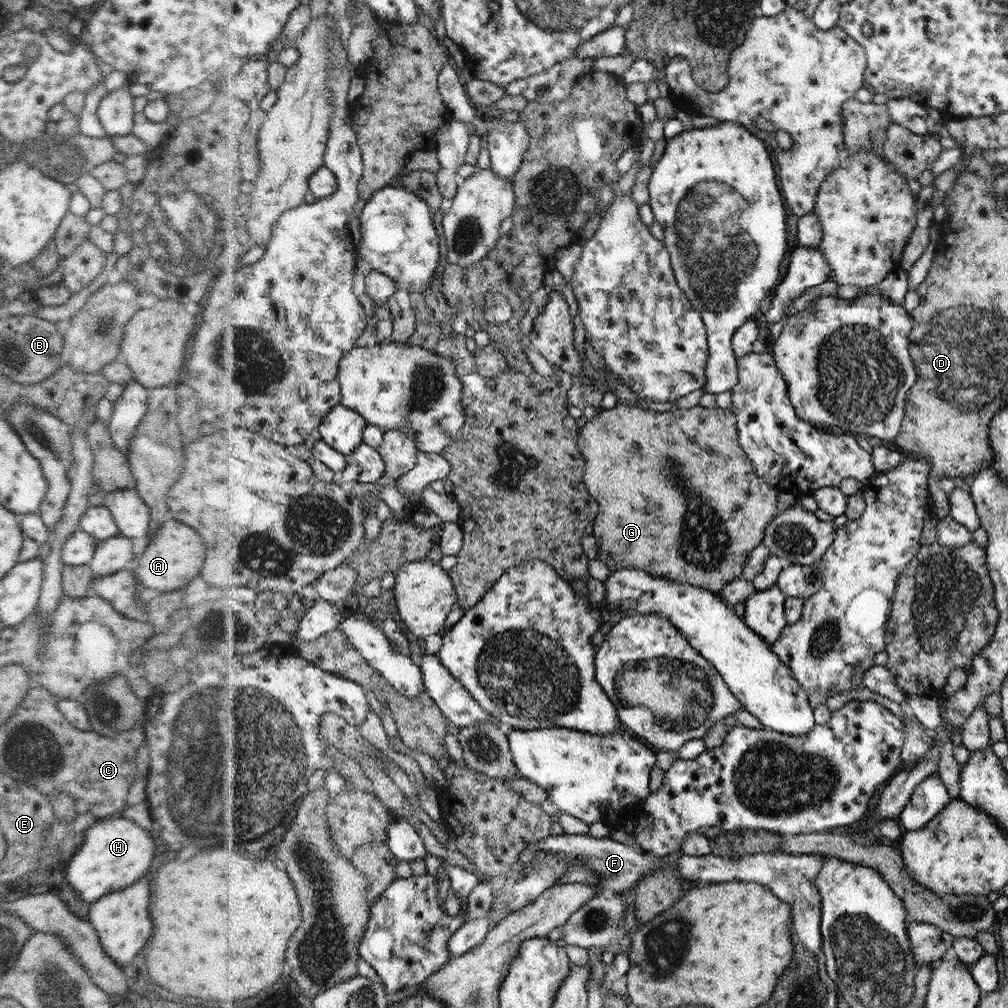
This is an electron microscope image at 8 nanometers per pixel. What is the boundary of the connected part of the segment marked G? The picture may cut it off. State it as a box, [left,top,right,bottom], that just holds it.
[579,402,779,594]

